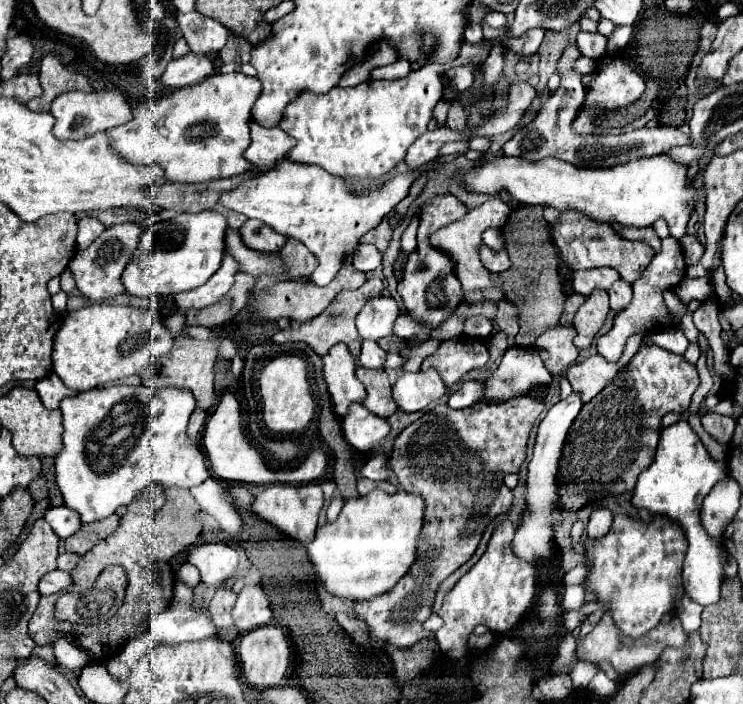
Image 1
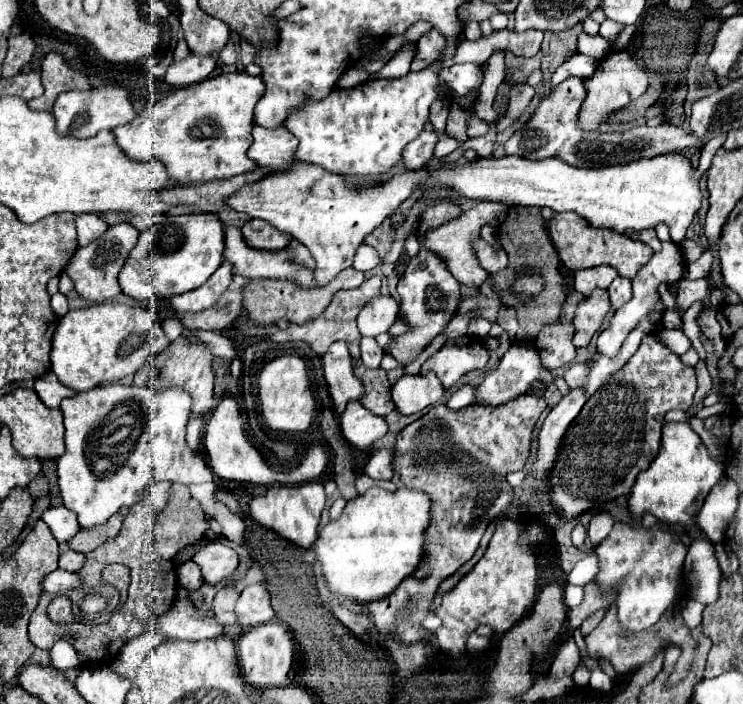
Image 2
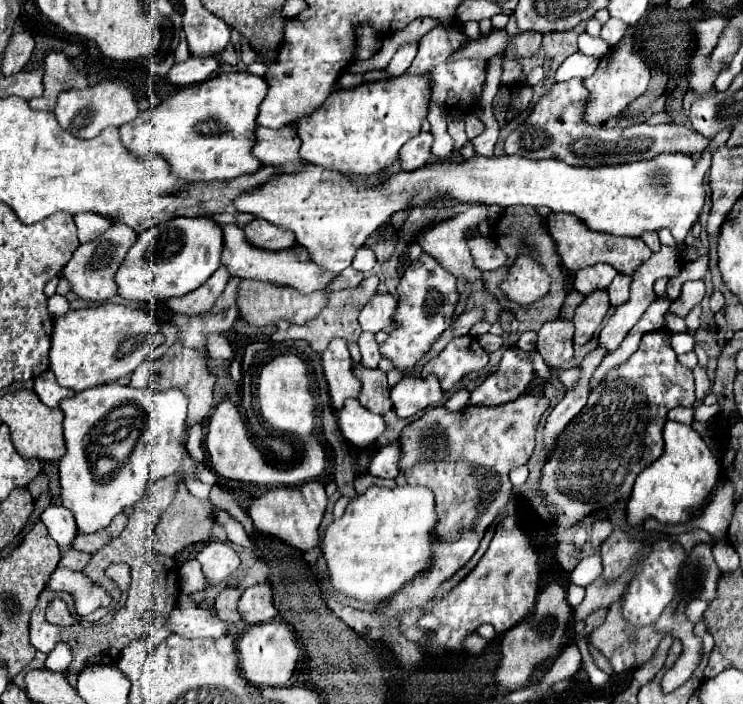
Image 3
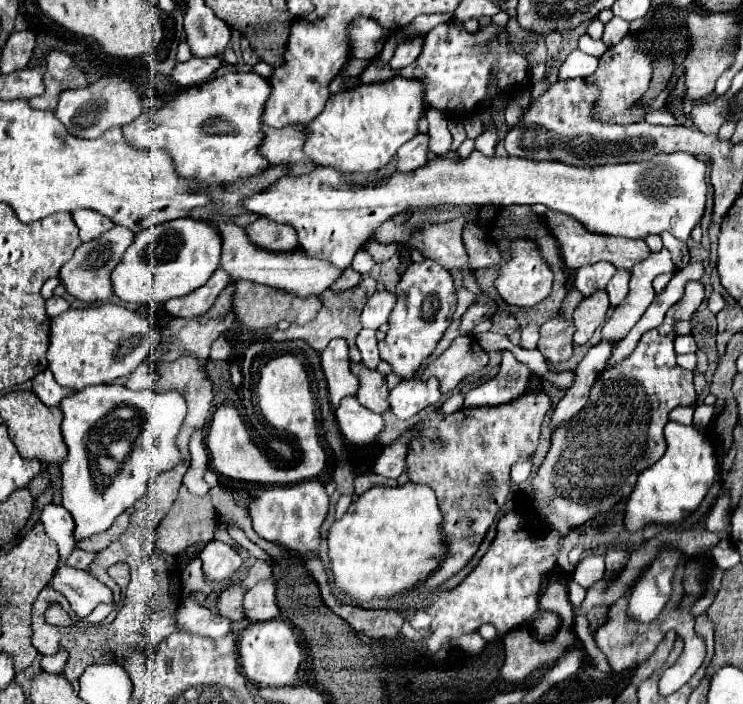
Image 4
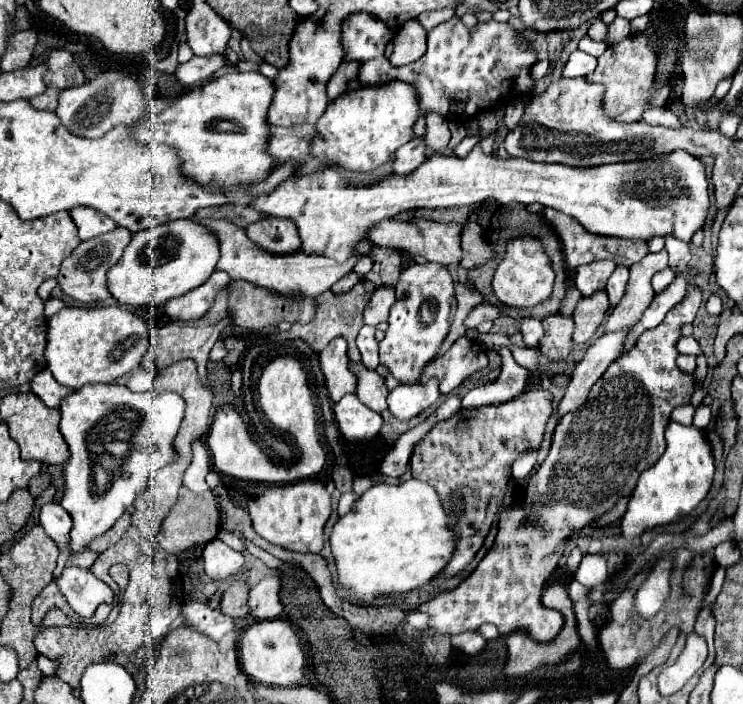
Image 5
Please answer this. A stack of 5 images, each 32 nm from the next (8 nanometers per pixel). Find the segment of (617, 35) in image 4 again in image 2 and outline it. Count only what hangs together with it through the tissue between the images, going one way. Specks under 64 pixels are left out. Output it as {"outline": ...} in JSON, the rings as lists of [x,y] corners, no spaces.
{"outline":[[[604,20],[604,22],[600,24],[600,34],[602,34],[606,40],[612,40],[618,30],[622,30],[622,24],[618,24],[618,22],[614,22],[614,20]]]}

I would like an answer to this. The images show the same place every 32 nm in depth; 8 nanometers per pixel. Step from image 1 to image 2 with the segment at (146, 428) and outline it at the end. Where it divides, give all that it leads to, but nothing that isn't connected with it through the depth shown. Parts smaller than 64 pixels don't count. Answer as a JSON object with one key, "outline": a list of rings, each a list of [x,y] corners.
{"outline":[[[108,384],[80,392],[74,398],[64,398],[60,410],[64,412],[66,450],[56,460],[58,486],[64,506],[78,514],[82,528],[104,524],[122,506],[132,506],[138,502],[150,482],[190,486],[214,480],[214,474],[206,466],[204,456],[194,452],[186,442],[186,424],[192,410],[192,398],[182,388],[152,390],[148,386]]]}

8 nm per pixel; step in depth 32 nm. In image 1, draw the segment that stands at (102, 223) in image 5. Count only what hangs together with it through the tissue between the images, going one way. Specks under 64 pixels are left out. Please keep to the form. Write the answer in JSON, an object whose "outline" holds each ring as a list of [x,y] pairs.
{"outline":[[[84,218],[78,222],[78,252],[88,248],[100,234],[104,232],[104,226],[94,218]]]}

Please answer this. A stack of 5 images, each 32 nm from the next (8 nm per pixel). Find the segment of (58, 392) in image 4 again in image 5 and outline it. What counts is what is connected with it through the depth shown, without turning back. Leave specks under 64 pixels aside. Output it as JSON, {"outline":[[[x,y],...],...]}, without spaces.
{"outline":[[[50,370],[38,372],[38,374],[34,376],[34,380],[30,382],[30,386],[32,386],[32,392],[34,392],[46,406],[50,406],[50,408],[58,408],[58,406],[60,406],[60,400],[62,400],[64,396],[68,396],[68,394],[74,392],[74,390],[70,390],[70,388],[66,388],[66,386],[60,386],[60,384],[54,380],[54,376],[52,376]]]}

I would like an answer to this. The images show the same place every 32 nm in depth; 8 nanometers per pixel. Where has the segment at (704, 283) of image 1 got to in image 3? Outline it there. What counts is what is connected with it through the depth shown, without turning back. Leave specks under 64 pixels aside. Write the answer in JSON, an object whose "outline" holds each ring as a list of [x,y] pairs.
{"outline":[[[702,280],[684,282],[684,284],[682,284],[682,294],[680,294],[678,300],[672,302],[670,312],[674,312],[674,314],[678,314],[678,316],[684,318],[684,316],[688,314],[688,310],[690,310],[694,304],[698,304],[704,296],[706,296],[706,286],[704,286]]]}

